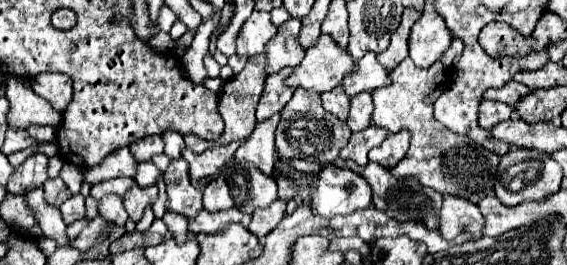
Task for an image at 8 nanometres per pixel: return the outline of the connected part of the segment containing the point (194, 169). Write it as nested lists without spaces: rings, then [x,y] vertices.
[[[232,141],[228,145],[214,145],[204,153],[192,153],[190,149],[184,149],[182,157],[190,163],[192,179],[206,179],[216,175],[222,169],[222,165],[234,157],[238,147],[240,147],[240,141]]]

